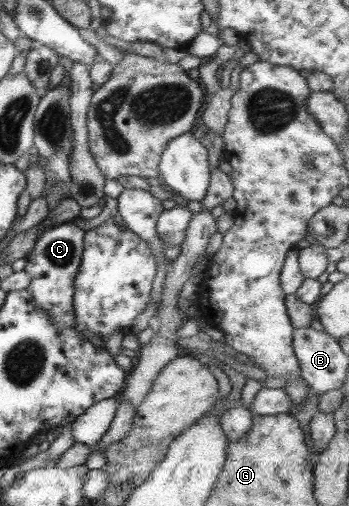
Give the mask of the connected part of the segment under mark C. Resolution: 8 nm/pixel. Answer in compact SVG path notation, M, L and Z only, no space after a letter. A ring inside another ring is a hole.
M74 220L63 222L43 230L25 257L23 271L30 278L26 290L35 304L49 314L51 322L59 330L73 325L73 279L80 265L83 238L84 231L75 225Z

